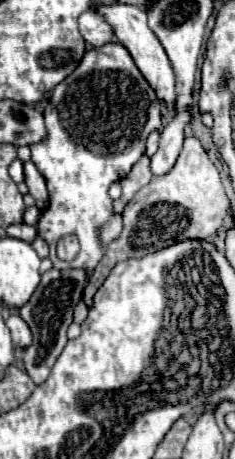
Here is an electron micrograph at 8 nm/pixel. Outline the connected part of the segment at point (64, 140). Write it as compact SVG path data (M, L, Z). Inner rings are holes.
M107 43L99 49L89 49L77 69L53 89L43 117L47 125L47 137L39 141L39 145L29 145L31 161L45 177L49 191L49 207L45 207L39 217L37 235L49 245L49 259L53 261L53 269L93 271L107 249L107 245L103 245L99 237L99 229L107 225L107 221L113 217L113 201L109 197L109 187L111 183L127 177L127 173L145 153L149 133L161 129L161 101L133 63L129 51L119 43ZM69 233L79 239L81 251L73 261L67 263L57 259L55 245L63 235Z

